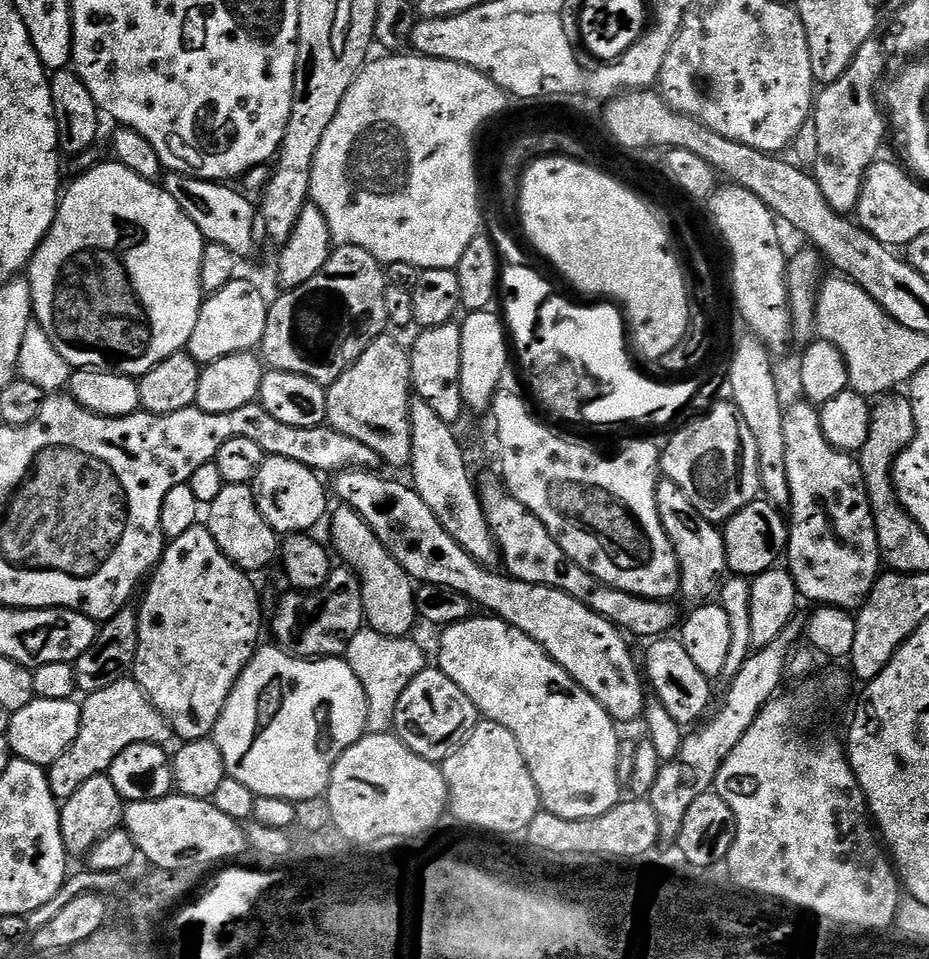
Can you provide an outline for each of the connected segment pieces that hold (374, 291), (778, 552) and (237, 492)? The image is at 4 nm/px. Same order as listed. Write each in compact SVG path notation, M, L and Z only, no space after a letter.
M349 244L333 247L326 266L322 266L310 282L302 282L302 286L289 292L281 291L280 297L269 303L266 334L258 349L263 363L273 372L302 374L319 384L332 384L350 365L358 362L358 358L362 358L370 342L385 335L389 327L386 318L386 290L389 286L380 261L366 250Z
M764 498L751 500L738 514L731 516L722 528L724 563L729 573L745 578L761 576L766 570L777 567L776 560L785 555L788 546L789 521Z
M225 484L222 494L207 505L206 527L214 542L218 542L222 554L249 574L257 574L263 568L270 567L272 559L275 556L277 559L282 548L281 537L268 525L266 518L262 518L256 505L256 493L247 484Z

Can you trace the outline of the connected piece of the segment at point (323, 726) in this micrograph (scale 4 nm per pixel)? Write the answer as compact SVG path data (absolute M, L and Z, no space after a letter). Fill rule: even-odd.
M279 646L273 648L257 647L256 653L252 655L251 662L242 670L238 682L232 687L232 692L228 696L226 706L216 723L214 739L218 750L222 754L222 762L227 775L242 782L242 786L250 786L250 790L258 796L266 798L282 798L283 800L305 800L315 796L324 796L328 791L328 783L332 777L334 766L338 758L350 746L354 746L366 735L368 726L368 699L362 690L362 682L354 674L354 670L349 666L347 659L344 658L305 658L303 656L292 656Z

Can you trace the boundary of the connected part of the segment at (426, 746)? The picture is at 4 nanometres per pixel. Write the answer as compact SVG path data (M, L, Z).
M428 666L416 675L406 690L402 690L402 698L398 698L394 710L392 728L395 736L414 750L414 754L433 762L442 762L464 743L480 719L480 711L474 702L470 702L470 698L466 698L466 694L462 694L462 690L458 690L458 686L454 686L454 682L450 682L439 667Z

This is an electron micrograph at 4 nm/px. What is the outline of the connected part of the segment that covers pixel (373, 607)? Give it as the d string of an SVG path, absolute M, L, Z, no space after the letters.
M367 530L360 532L340 532L336 536L335 555L341 556L345 565L351 566L360 577L360 593L364 607L364 619L367 627L378 634L386 634L393 638L404 638L409 635L415 624L417 585L412 577L402 570L400 563L392 557L390 550L378 542L374 533Z

